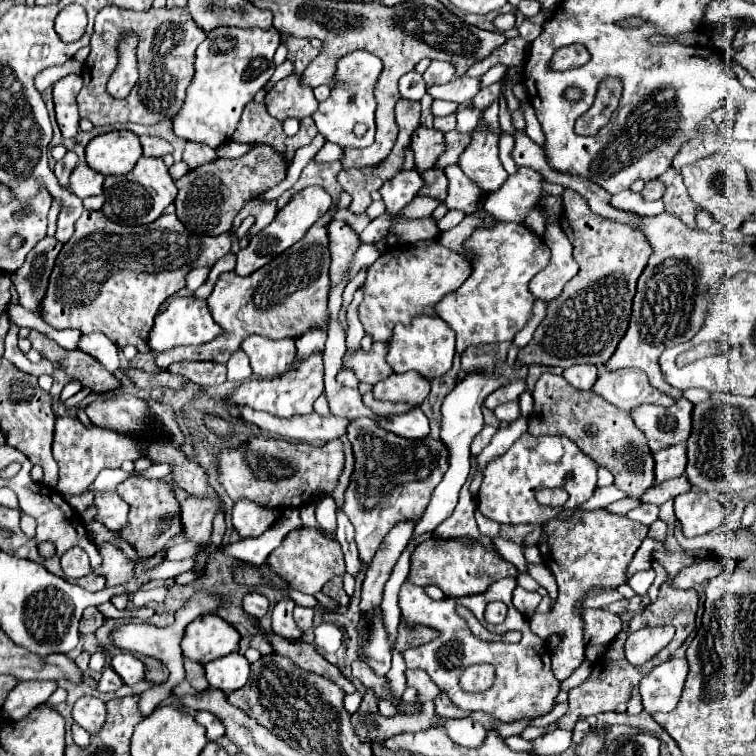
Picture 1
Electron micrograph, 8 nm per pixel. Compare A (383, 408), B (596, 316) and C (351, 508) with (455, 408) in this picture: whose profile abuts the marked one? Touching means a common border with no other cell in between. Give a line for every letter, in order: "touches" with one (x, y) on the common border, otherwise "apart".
A: apart
B: touches (523, 361)
C: touches (440, 480)

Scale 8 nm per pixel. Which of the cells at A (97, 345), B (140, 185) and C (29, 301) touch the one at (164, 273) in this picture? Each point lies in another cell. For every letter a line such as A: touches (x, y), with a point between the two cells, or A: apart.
A: touches (104, 335)
B: touches (128, 225)
C: touches (48, 280)

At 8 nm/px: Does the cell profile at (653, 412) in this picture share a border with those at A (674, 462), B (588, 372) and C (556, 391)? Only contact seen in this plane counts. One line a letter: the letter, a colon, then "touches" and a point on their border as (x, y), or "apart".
A: touches (668, 446)
B: apart
C: touches (641, 430)

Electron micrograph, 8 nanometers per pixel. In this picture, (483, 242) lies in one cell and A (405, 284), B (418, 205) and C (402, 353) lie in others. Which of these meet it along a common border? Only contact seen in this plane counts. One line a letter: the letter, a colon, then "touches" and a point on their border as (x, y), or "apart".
A: touches (455, 289)
B: apart
C: touches (451, 328)

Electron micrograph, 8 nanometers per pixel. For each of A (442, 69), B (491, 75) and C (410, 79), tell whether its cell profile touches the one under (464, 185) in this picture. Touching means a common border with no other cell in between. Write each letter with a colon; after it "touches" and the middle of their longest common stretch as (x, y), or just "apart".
A: apart
B: apart
C: apart

